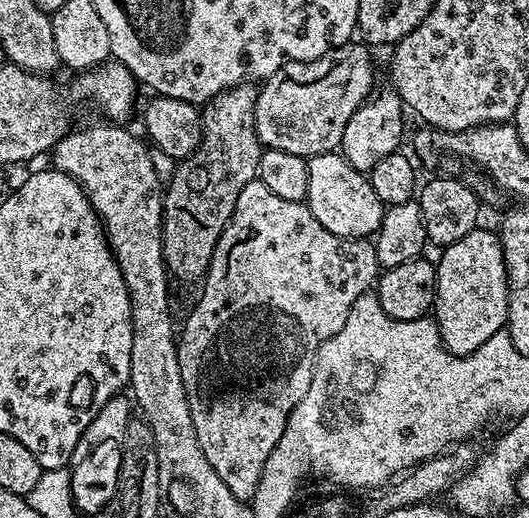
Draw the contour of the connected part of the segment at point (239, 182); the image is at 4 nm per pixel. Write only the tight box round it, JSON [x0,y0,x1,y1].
[162,82,264,284]

